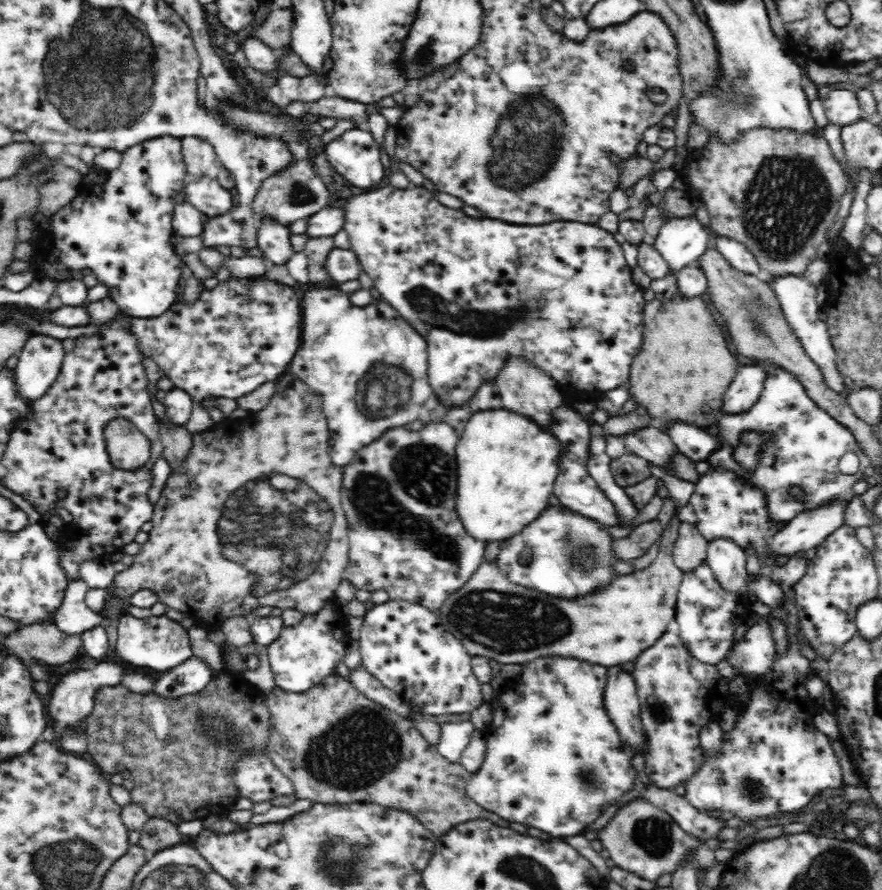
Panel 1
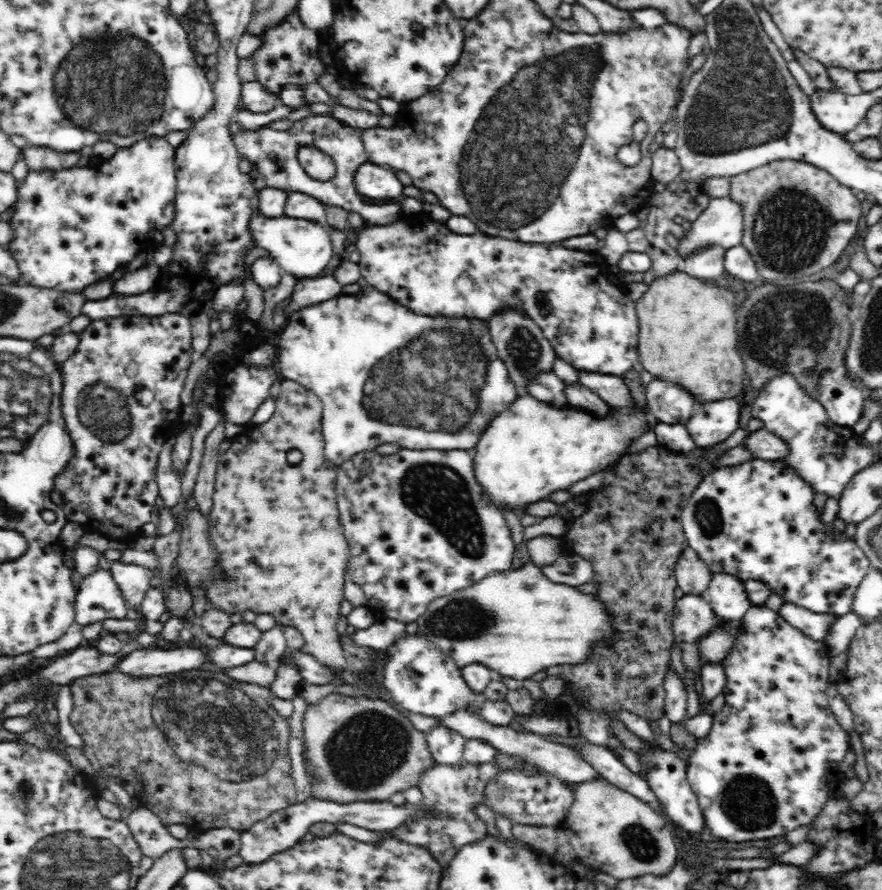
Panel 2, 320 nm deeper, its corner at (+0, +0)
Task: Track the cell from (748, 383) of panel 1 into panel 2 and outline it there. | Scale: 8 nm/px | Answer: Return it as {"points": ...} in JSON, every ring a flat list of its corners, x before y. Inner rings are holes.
{"points":[[724,399,700,404,684,426,698,449,709,449,730,438,739,429,739,420,736,399]]}

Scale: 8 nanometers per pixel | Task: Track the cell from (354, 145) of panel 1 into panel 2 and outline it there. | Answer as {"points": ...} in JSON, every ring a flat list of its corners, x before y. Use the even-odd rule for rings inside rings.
{"points":[[368,161,358,167,354,182,362,196,374,200,388,200,388,202,402,196,405,187,398,179,397,172]]}

